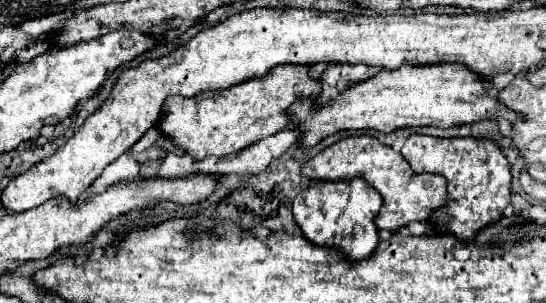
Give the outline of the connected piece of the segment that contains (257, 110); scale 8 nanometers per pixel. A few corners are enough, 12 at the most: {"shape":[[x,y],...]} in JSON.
{"shape":[[309,65],[195,97],[155,123],[193,159],[233,155],[317,99]]}

